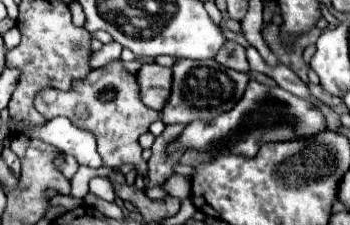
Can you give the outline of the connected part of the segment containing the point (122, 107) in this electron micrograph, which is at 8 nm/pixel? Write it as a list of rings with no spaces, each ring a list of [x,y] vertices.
[[[121,61],[109,63],[101,69],[91,71],[83,81],[77,81],[69,93],[59,89],[41,89],[33,99],[35,109],[45,115],[47,119],[53,117],[67,117],[73,125],[81,129],[89,129],[97,139],[97,153],[101,155],[107,167],[119,165],[133,165],[139,175],[147,173],[147,163],[141,157],[141,145],[137,143],[139,135],[143,135],[153,121],[159,119],[159,113],[143,105],[139,97],[139,83],[137,77],[131,75]]]

